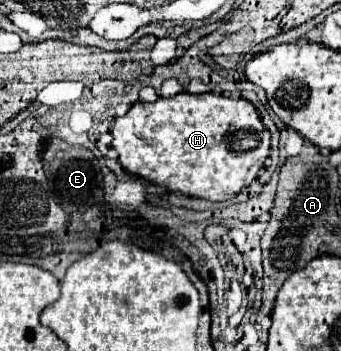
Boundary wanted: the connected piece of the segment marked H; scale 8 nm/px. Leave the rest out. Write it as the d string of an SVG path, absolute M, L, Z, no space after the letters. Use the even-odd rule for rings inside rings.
M180 92L172 98L158 98L156 102L152 104L144 104L144 102L136 102L130 106L130 110L122 116L122 118L116 118L116 124L114 128L110 130L112 132L112 148L118 152L118 158L120 158L120 164L122 168L132 174L132 176L140 176L152 184L158 184L166 190L172 190L172 192L182 192L186 196L194 196L194 198L204 198L204 200L228 200L228 198L234 198L236 194L242 192L242 188L246 188L258 174L258 170L262 168L266 156L268 156L268 150L270 150L270 132L264 128L262 120L260 120L260 114L256 110L256 106L244 98L226 98L226 96L218 96L218 94L212 94L212 92L206 92L206 94L190 94L190 92Z

